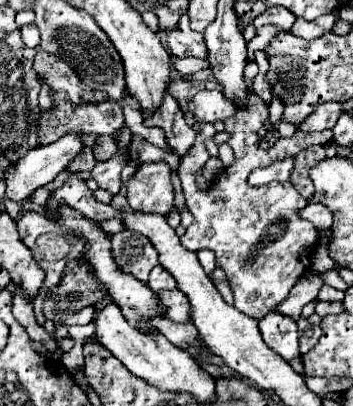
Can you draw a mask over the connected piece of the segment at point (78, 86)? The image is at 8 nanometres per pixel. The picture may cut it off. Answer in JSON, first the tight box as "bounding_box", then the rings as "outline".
{"bounding_box":[33,51,106,105],"outline":[[[45,51],[37,53],[33,69],[49,85],[51,91],[65,91],[69,101],[75,103],[75,105],[100,103],[106,99],[102,91],[91,91],[77,77],[77,73],[57,55],[51,55],[51,53],[45,53]]]}

